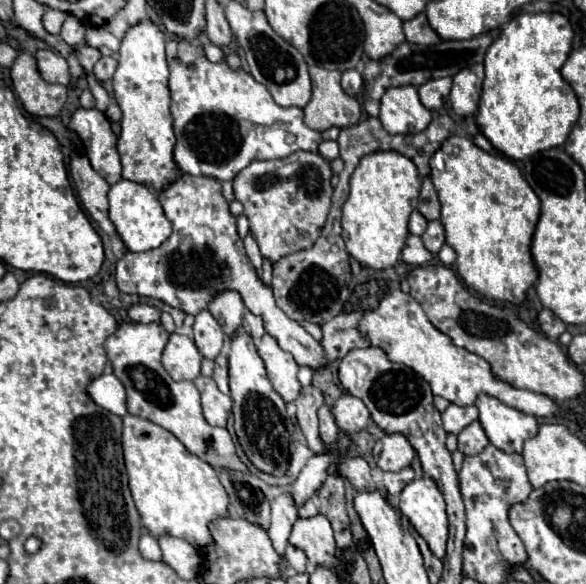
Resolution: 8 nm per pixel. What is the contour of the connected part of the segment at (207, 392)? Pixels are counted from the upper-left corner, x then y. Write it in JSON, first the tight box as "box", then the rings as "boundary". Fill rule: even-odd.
{"box":[194,376,232,426],"boundary":[[[198,376],[194,384],[202,394],[202,412],[206,422],[210,426],[226,426],[228,414],[232,410],[232,398],[222,394],[212,378]]]}

